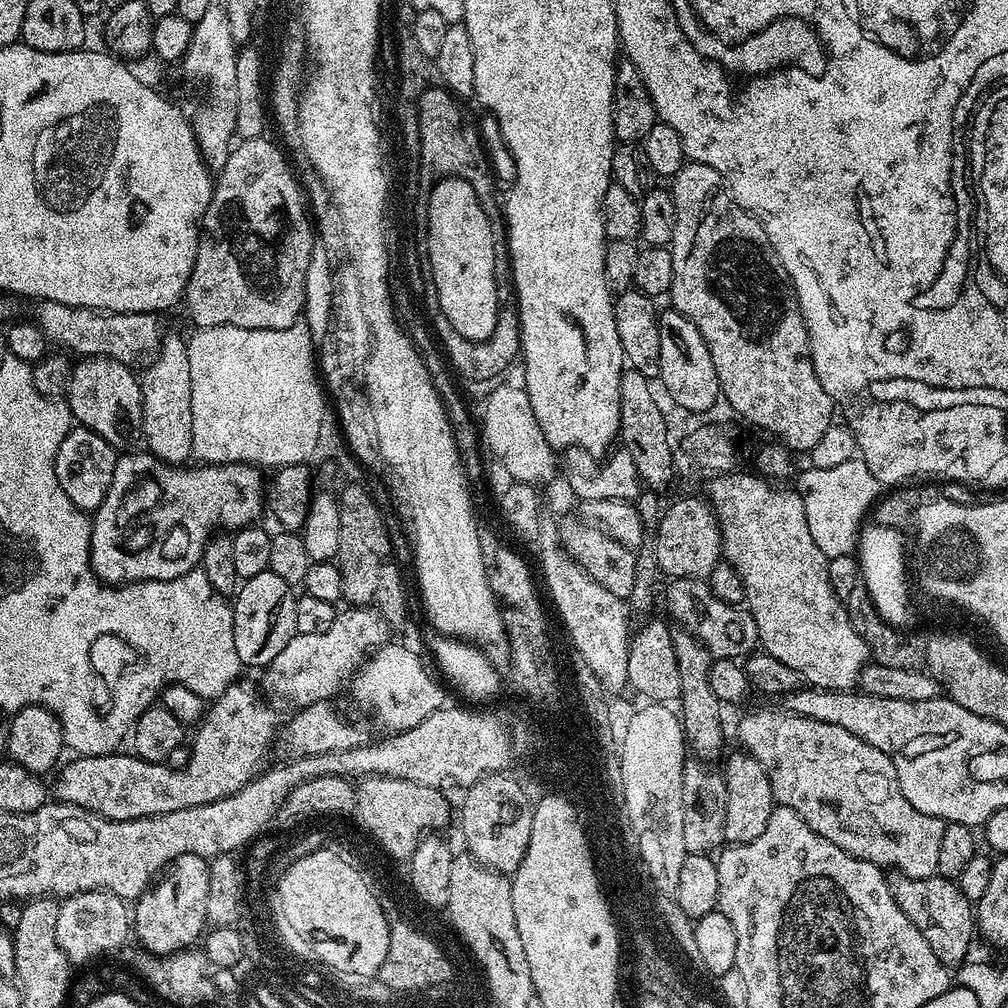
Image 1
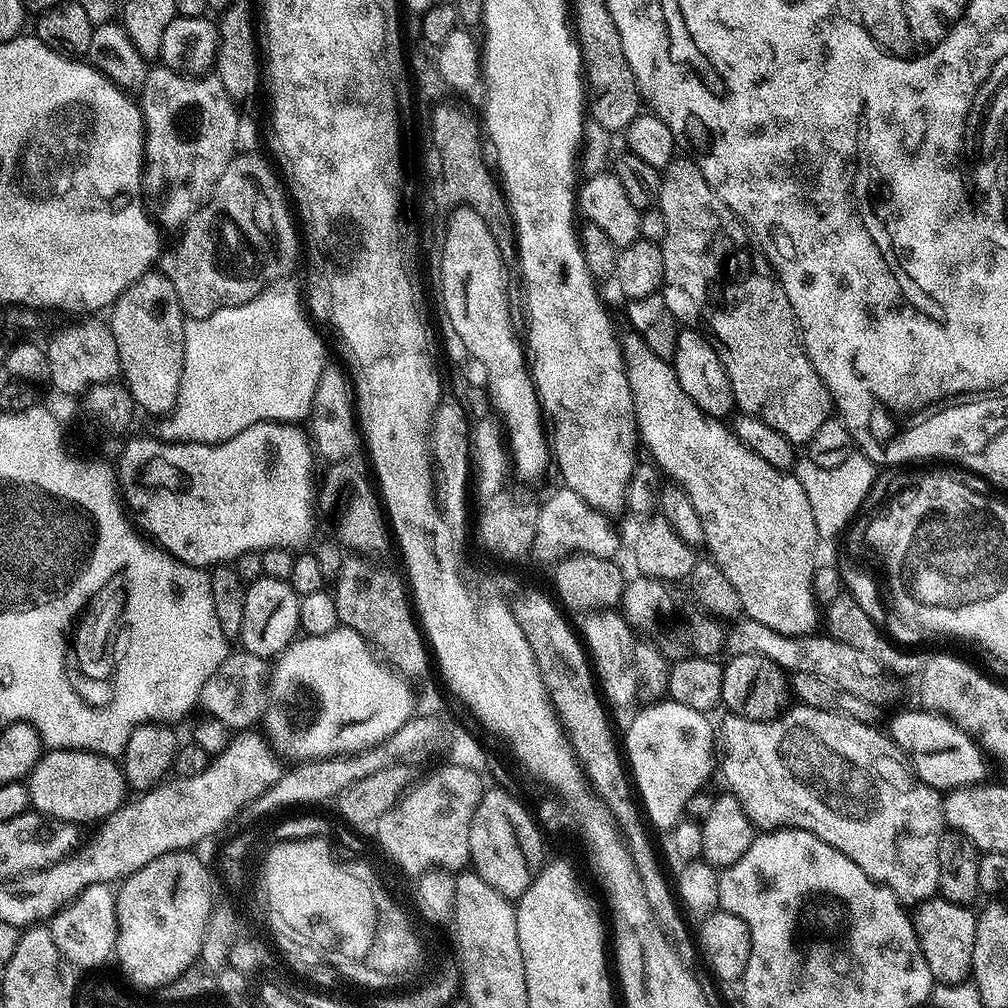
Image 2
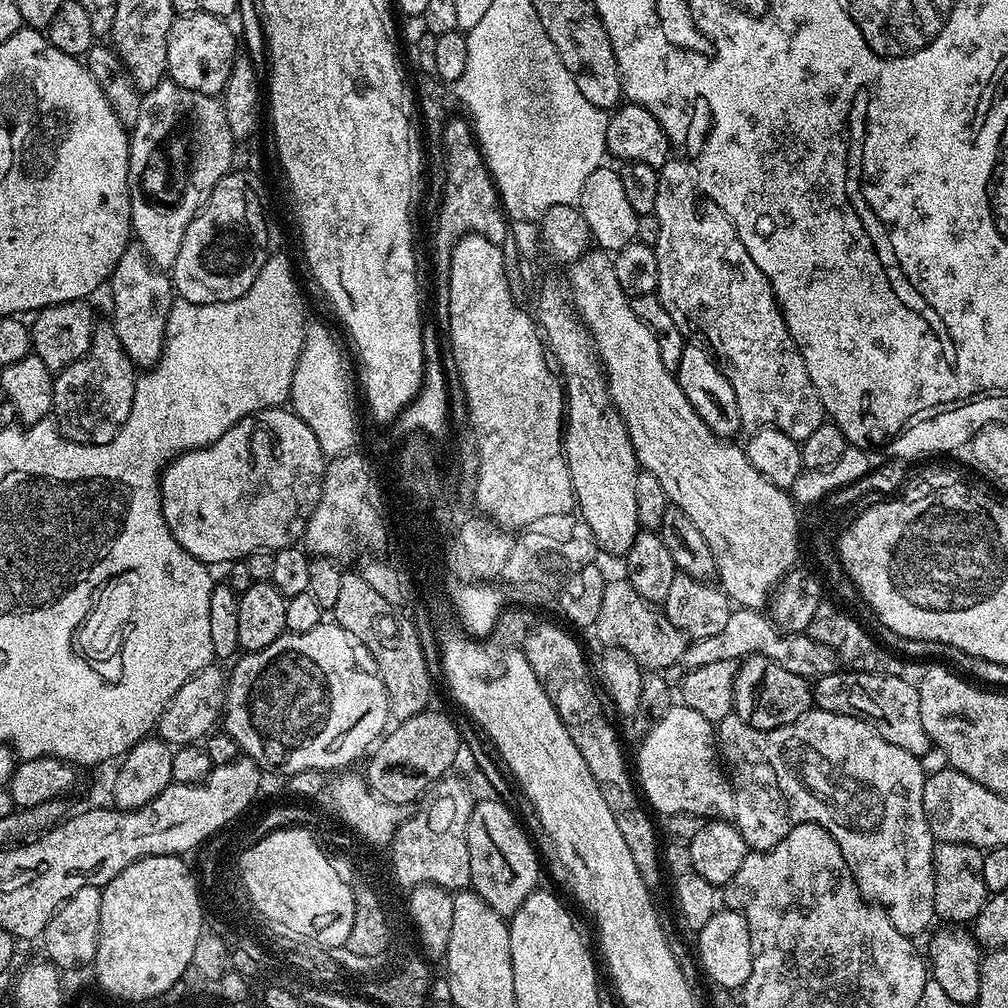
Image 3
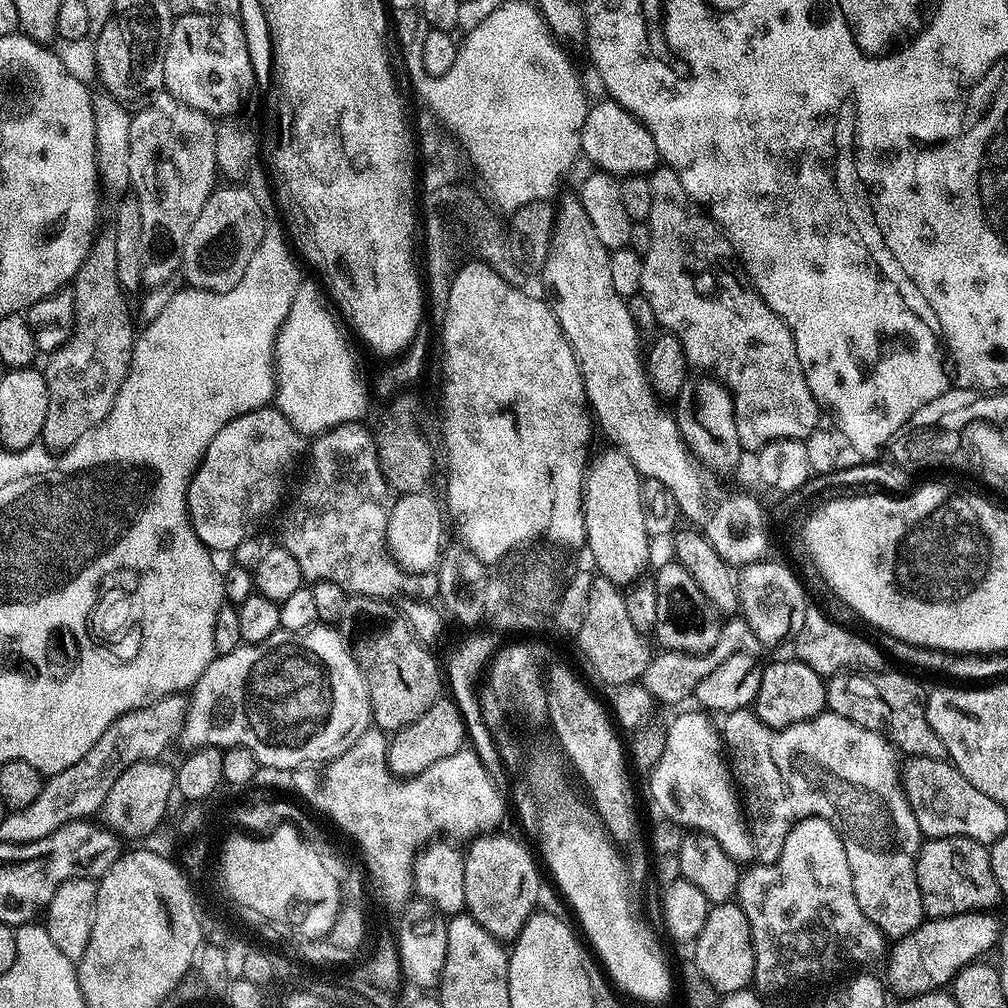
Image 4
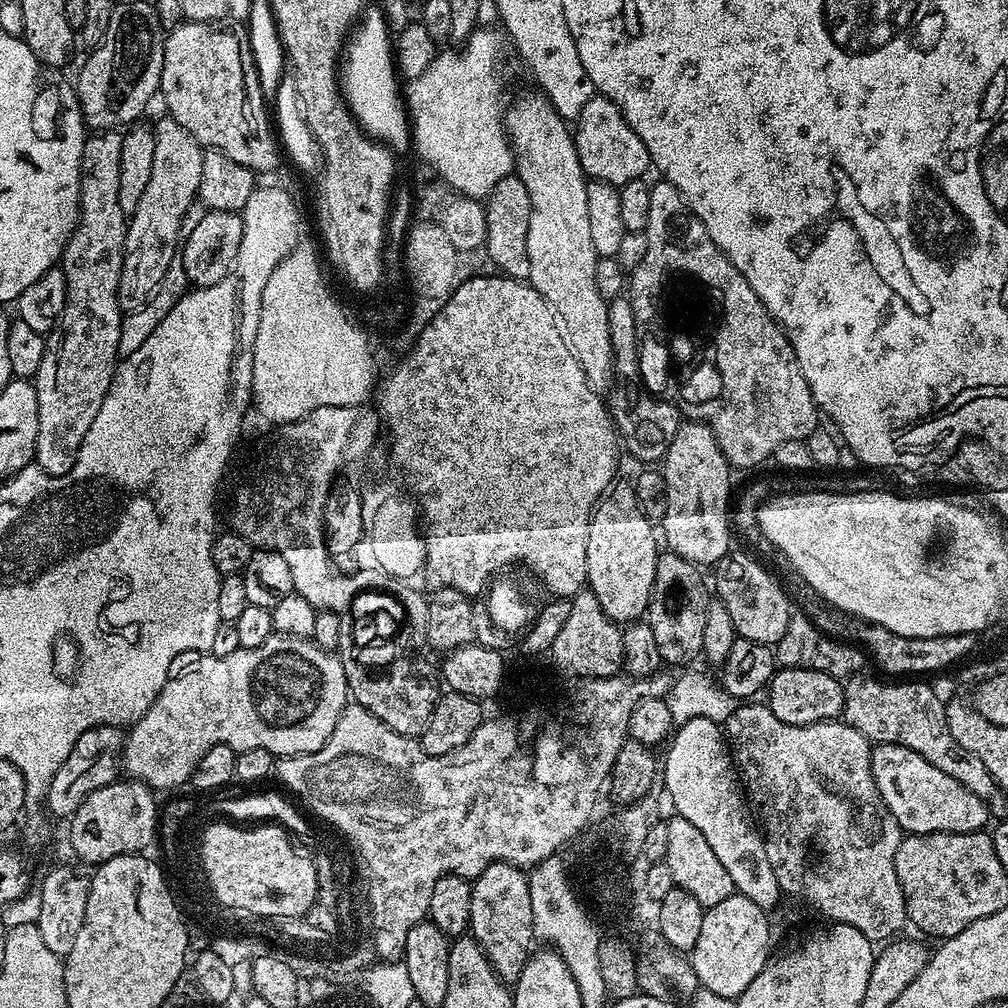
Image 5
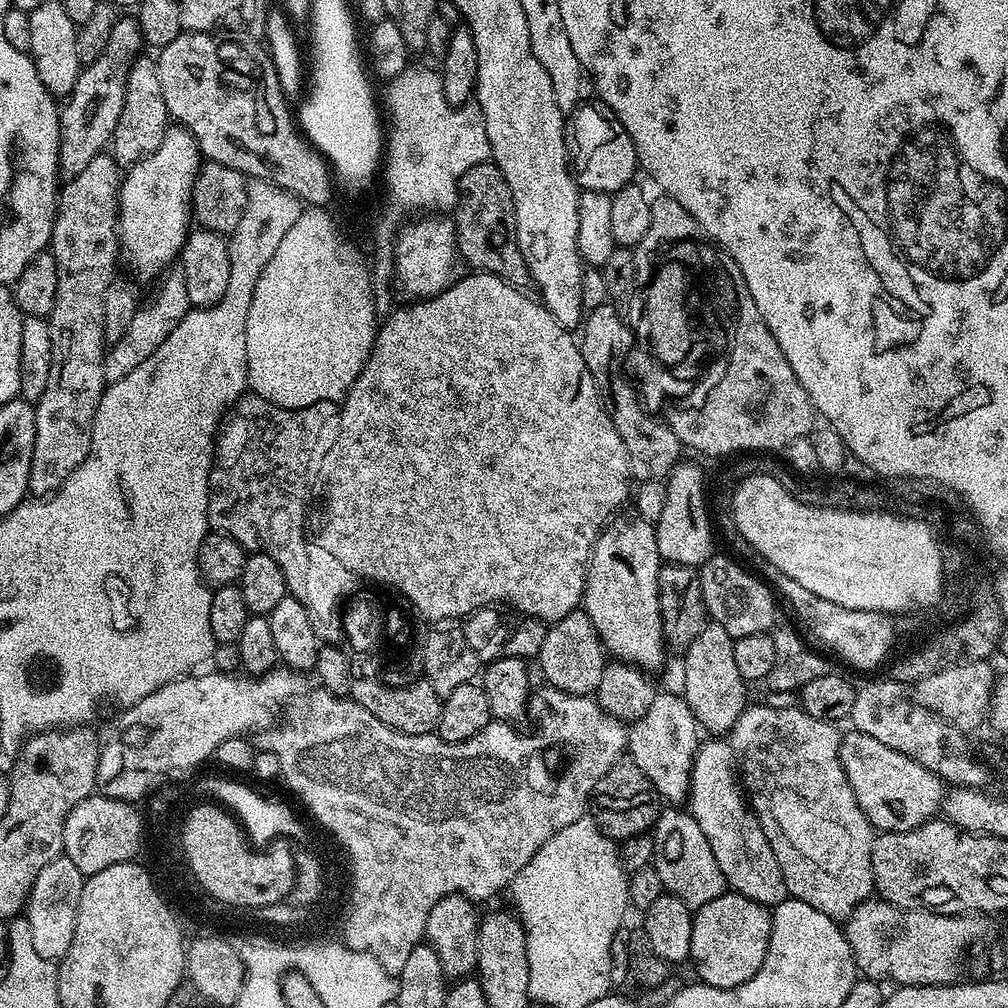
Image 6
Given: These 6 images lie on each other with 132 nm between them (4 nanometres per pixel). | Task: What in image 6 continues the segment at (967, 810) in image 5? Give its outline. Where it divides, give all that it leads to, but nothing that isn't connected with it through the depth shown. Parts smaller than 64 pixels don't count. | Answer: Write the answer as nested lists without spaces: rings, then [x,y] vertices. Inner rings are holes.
[[[848,730],[840,737],[840,761],[842,770],[862,806],[862,814],[872,823],[873,829],[880,832],[905,832],[922,826],[941,811],[946,795],[945,781],[935,776],[926,766],[890,750],[878,738]]]

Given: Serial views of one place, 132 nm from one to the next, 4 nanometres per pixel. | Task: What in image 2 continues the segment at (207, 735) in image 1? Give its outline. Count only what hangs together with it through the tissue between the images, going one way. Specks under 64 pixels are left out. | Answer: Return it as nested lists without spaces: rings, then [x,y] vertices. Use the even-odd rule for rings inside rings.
[[[54,748],[45,751],[34,766],[34,770],[26,777],[28,793],[32,799],[32,808],[41,816],[50,816],[53,820],[65,820],[71,824],[87,826],[107,820],[126,803],[126,794],[130,789],[124,780],[124,769],[111,756],[100,756],[96,752],[79,752],[69,748]]]

